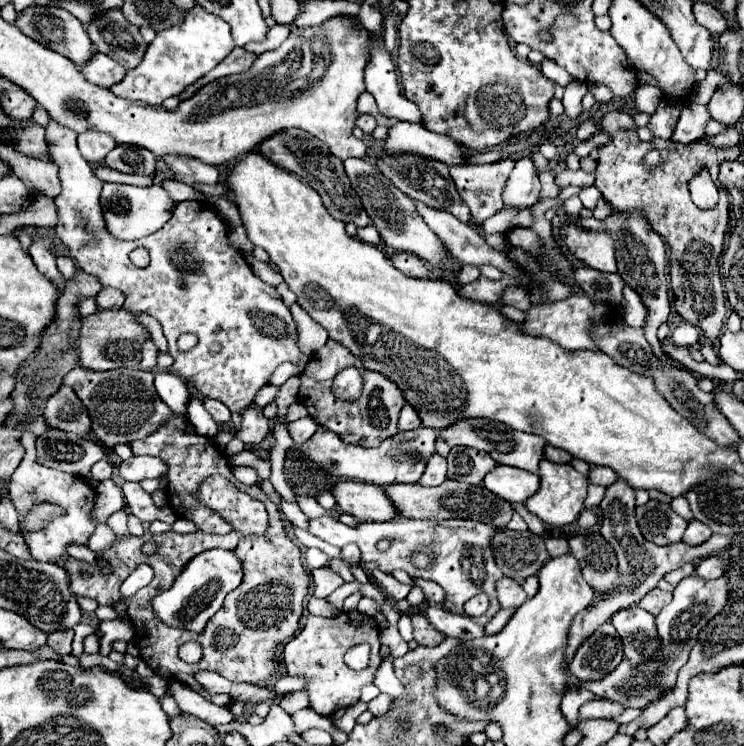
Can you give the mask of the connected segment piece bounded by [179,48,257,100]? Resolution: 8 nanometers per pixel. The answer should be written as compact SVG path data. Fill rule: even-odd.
M235 48L217 68L213 68L211 72L207 72L203 78L199 78L195 84L191 84L191 88L187 88L179 98L185 100L185 98L191 98L195 92L199 92L203 86L221 78L221 76L229 76L229 74L235 74L235 72L245 72L249 68L249 64L253 64L257 56L245 52L243 48Z

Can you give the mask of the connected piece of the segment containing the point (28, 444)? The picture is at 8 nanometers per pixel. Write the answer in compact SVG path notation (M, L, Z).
M27 434L23 436L23 446L25 446L25 458L23 462L17 466L17 470L11 476L11 500L19 512L19 516L23 518L35 504L39 502L51 502L51 504L59 504L65 514L59 516L57 520L51 520L51 524L47 528L43 528L43 532L33 532L31 536L25 536L27 546L31 548L31 556L35 560L41 562L53 562L57 558L65 558L67 556L67 544L75 542L75 544L87 544L91 532L95 530L95 522L91 518L91 510L93 510L93 500L95 500L95 490L77 476L47 468L37 464L37 454L35 454L35 436Z

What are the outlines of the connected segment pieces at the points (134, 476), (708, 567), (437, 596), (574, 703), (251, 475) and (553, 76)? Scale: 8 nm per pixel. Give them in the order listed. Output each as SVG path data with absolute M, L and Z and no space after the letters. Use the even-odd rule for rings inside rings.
M133 456L121 464L119 472L121 472L121 478L127 482L141 482L145 478L165 476L167 466L163 460L153 456Z
M709 556L709 558L705 558L705 560L699 562L699 566L695 568L695 572L697 572L701 578L705 578L705 580L715 580L715 578L723 576L723 568L727 568L725 564L727 564L725 558Z
M413 578L413 584L415 586L419 586L423 592L425 592L425 600L429 602L429 604L435 604L435 606L439 606L441 602L443 602L443 590L441 590L441 586L437 586L435 582L427 582L427 580L423 580L423 578Z
M578 689L578 691L567 691L562 696L560 709L568 725L571 728L575 728L579 724L577 715L579 708L589 700L600 699L594 694L582 694L582 689Z
M235 466L233 468L233 474L235 474L235 478L241 482L241 484L245 484L245 486L253 486L259 478L257 478L257 472L253 470L253 468L247 468L247 466Z
M547 58L541 62L541 70L543 70L543 74L545 74L549 80L553 80L555 84L559 84L559 86L563 86L563 88L573 82L573 76L571 76L569 72L565 72L559 64L555 64L555 62L547 60Z

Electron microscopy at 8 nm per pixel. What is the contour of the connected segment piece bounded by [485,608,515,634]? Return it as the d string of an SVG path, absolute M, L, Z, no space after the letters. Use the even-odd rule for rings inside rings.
M501 608L501 610L487 622L485 632L487 632L487 634L497 634L497 632L501 632L503 626L505 626L505 624L509 622L509 618L513 616L513 612L515 612L515 608Z

